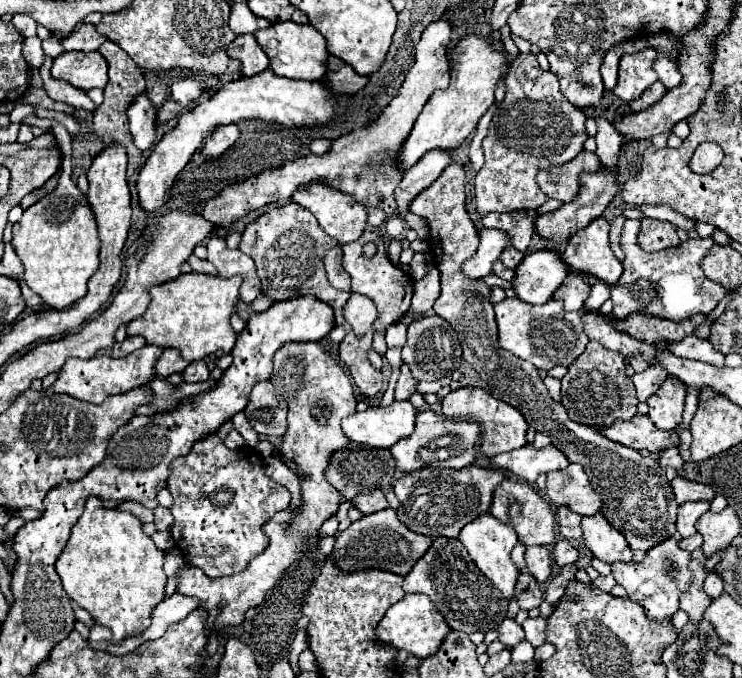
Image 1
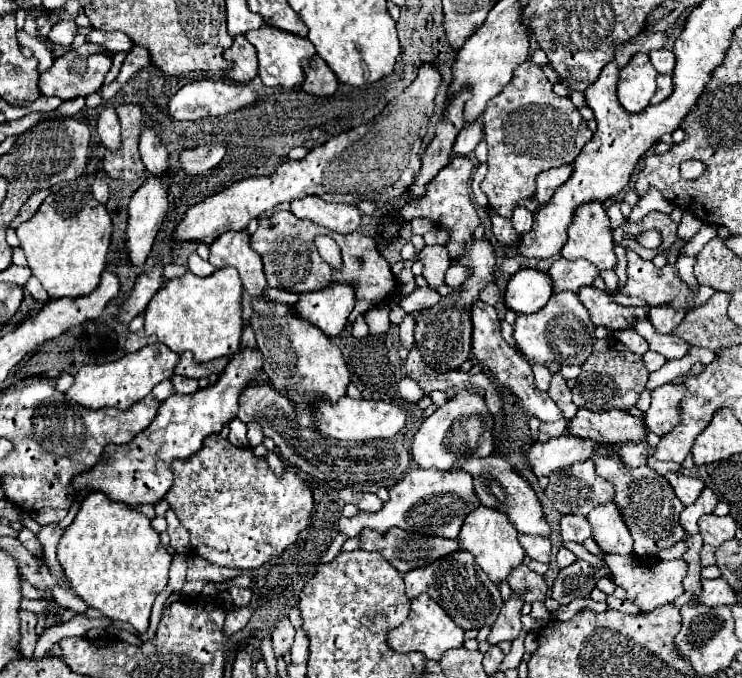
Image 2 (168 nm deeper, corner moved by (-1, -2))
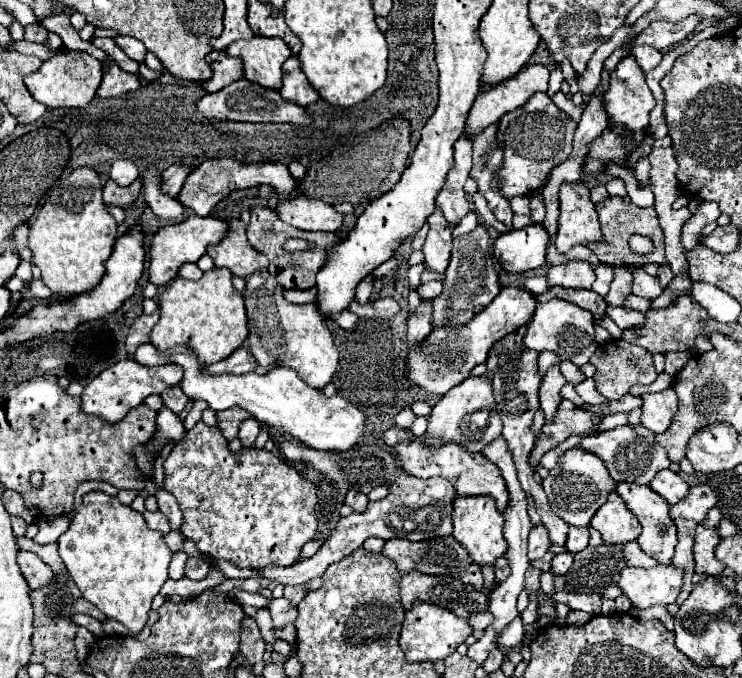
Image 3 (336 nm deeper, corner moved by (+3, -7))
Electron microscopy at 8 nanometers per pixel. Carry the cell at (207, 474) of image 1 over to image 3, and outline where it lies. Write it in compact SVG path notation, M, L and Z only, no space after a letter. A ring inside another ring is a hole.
M198 422L188 430L184 440L172 448L164 468L164 488L176 496L184 514L182 534L192 540L200 552L230 560L238 568L264 568L268 564L292 566L300 560L302 546L316 534L318 498L314 482L300 476L292 466L284 464L268 450L256 450L252 446L240 452L230 452L226 438L216 426Z

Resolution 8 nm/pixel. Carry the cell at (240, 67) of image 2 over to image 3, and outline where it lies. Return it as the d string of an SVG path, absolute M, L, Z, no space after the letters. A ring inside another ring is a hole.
M214 50L206 56L206 60L214 72L210 80L204 80L200 84L206 92L218 92L224 86L242 78L242 60L240 58L230 58L230 56L226 56L226 52Z

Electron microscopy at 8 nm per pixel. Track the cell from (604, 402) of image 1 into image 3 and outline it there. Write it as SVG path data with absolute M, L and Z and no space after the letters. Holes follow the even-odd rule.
M610 340L602 346L598 346L594 356L590 358L590 362L596 366L596 376L594 376L596 388L602 396L606 396L608 402L620 400L634 384L652 384L658 376L658 372L654 370L652 354L646 352L642 346L628 344L624 340Z

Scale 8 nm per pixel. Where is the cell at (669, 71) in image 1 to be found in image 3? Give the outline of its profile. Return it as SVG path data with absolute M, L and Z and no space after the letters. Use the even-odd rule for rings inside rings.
M634 46L634 52L632 52L632 56L636 58L636 62L638 62L638 66L644 70L644 72L650 72L652 68L656 68L658 66L658 62L662 60L662 54L658 52L658 50L654 50L654 48L650 48L650 46Z

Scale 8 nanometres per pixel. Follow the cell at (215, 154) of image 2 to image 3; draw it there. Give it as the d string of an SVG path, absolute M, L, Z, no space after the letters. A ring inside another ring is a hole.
M170 166L162 172L162 192L176 196L186 180L186 176L192 172L192 166Z

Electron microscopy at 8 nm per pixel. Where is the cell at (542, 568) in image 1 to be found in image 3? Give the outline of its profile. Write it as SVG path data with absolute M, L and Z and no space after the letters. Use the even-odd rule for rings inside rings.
M542 524L532 526L530 530L530 540L528 540L528 558L530 560L540 560L550 548L550 538L548 532Z

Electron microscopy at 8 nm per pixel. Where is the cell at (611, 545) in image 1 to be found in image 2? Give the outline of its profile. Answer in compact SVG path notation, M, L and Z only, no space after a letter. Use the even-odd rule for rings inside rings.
M614 503L598 505L586 519L592 525L592 537L604 553L632 555L632 537L628 527L622 523L622 515Z

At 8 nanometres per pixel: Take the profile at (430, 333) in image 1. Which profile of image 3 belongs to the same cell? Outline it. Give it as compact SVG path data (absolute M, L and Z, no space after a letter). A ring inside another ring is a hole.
M478 224L472 232L462 234L452 242L452 258L446 268L442 294L432 300L432 308L434 308L432 324L434 326L444 326L450 322L466 324L474 316L472 302L492 302L498 296L498 292L500 292L500 284L494 272L494 258L488 242L488 232L482 224Z

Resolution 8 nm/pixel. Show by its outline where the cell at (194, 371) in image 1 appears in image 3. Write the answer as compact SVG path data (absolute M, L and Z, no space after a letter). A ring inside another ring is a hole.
M180 386L166 388L166 392L162 392L160 398L164 400L164 406L170 408L172 412L176 412L176 414L180 414L186 408L186 404L188 404L188 396L182 392Z

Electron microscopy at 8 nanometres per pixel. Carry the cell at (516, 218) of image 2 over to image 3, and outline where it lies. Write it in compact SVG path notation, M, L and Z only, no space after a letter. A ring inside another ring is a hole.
M514 196L514 200L510 200L510 204L512 204L512 210L514 210L514 214L530 214L530 196Z

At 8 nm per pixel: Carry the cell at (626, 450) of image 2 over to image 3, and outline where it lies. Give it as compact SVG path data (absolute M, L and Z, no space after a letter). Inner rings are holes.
M624 424L624 426L618 426L614 430L606 430L606 432L600 432L600 434L594 434L594 436L586 436L578 446L588 450L588 452L594 452L598 458L602 458L602 462L610 470L610 476L616 482L650 484L650 480L660 470L664 470L672 464L670 458L666 456L666 450L662 446L654 444L654 438L656 436L648 428L644 428L642 424L640 426Z

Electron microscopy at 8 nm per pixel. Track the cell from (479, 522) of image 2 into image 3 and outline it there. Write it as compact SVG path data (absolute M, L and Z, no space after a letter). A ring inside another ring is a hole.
M456 496L452 502L452 522L454 522L454 532L452 536L466 546L466 550L470 552L472 560L476 564L494 564L496 558L506 554L506 540L502 534L502 526L504 526L504 518L498 512L494 498L492 496Z

